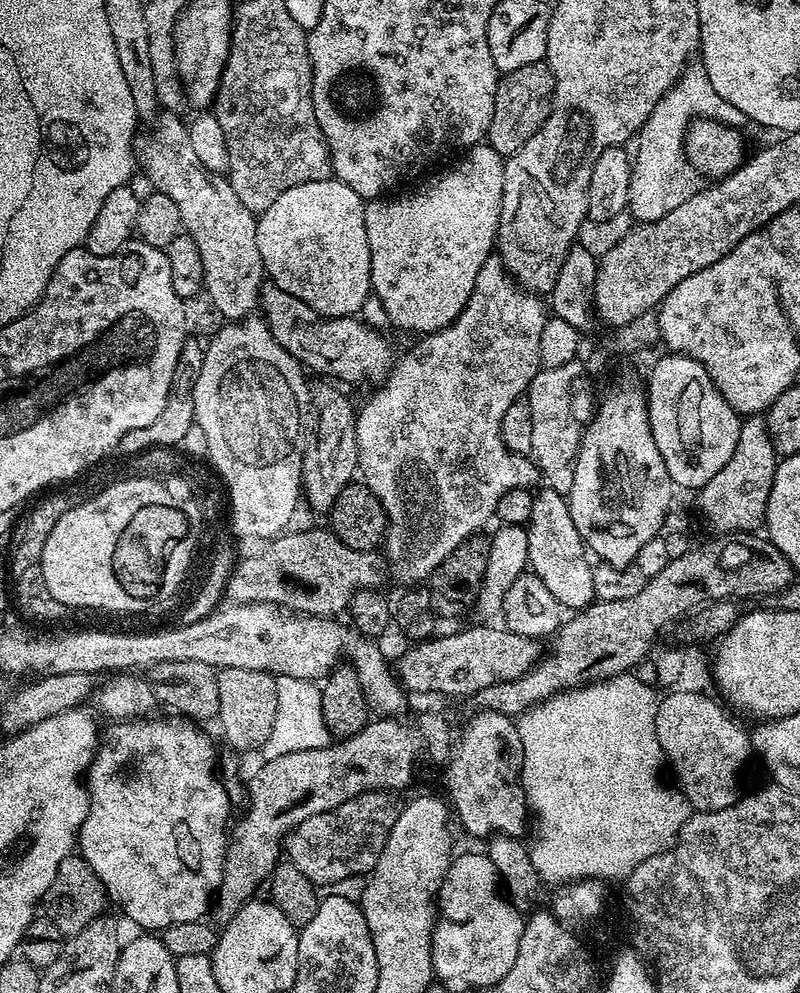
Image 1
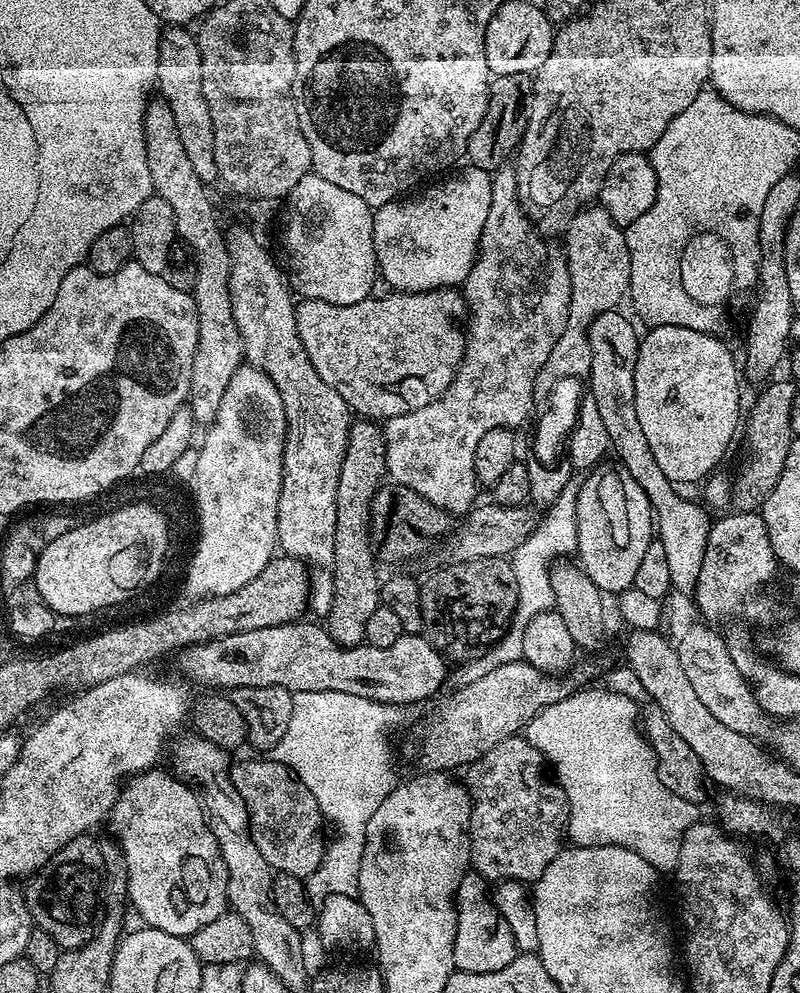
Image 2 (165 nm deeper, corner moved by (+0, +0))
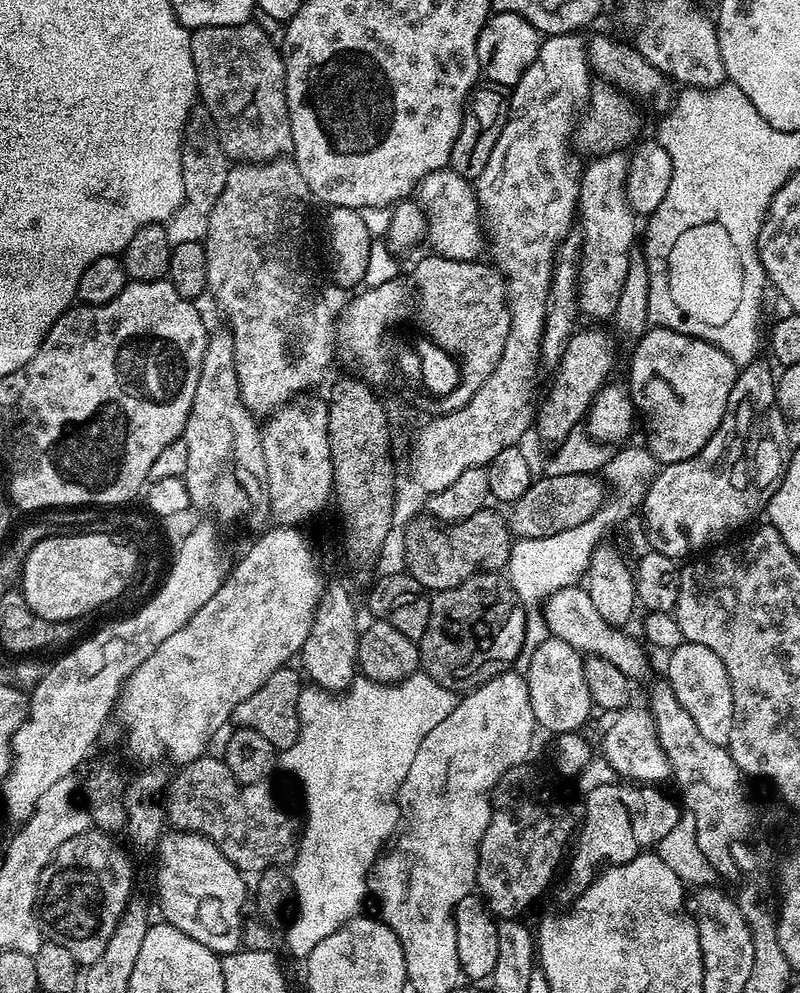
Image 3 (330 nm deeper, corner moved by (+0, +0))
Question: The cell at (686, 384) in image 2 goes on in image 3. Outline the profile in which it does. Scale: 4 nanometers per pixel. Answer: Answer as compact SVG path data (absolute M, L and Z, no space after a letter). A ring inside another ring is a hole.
M649 327L647 332L635 341L632 365L628 368L626 387L632 394L632 407L644 415L644 428L648 431L646 445L656 459L657 465L685 462L694 458L718 430L730 390L736 381L738 365L718 346L686 334L678 334L669 328Z

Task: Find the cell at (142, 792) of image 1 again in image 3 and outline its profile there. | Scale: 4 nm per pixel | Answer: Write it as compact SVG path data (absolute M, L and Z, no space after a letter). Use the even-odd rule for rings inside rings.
M165 831L158 841L160 869L156 872L156 896L160 899L160 912L167 923L173 924L182 934L190 934L194 942L202 942L211 952L225 954L241 947L244 938L244 880L245 873L228 861L212 840L196 832Z

